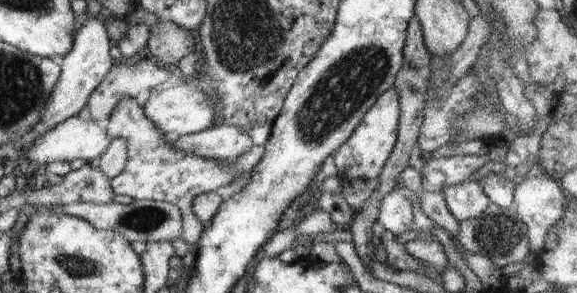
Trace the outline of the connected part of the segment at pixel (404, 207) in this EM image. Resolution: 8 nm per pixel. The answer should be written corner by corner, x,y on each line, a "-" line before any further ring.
416,191
411,193
416,197
414,200
403,193
388,194
379,207
377,221
395,236
413,229
412,205
420,204
420,194

